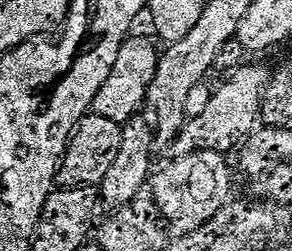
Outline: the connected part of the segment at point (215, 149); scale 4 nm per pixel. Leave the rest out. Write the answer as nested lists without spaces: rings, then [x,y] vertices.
[[[242,66],[230,71],[228,78],[231,79],[216,88],[215,95],[204,104],[203,111],[196,118],[188,117],[184,121],[173,143],[175,158],[186,158],[196,152],[206,152],[211,156],[230,155],[230,150],[234,151],[256,129],[255,121],[260,121],[273,74],[263,66]]]

